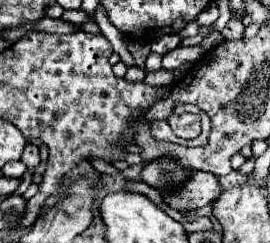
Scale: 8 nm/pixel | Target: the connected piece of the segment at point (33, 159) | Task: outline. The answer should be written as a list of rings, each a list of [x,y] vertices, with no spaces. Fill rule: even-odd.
[[[27,143],[25,151],[23,151],[21,161],[23,161],[29,169],[37,167],[37,165],[39,165],[39,147],[37,147],[37,145],[33,145],[33,143]]]

